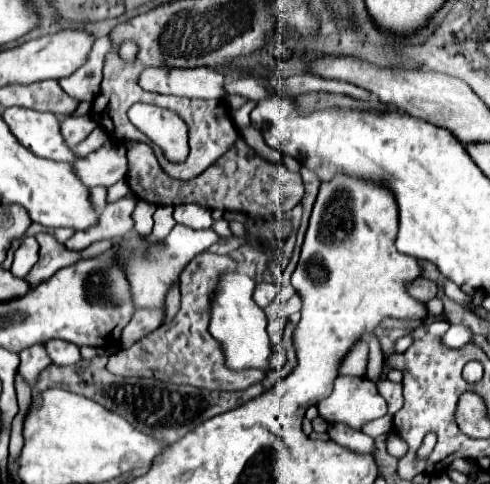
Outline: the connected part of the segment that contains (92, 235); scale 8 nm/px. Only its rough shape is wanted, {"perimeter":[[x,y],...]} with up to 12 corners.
{"perimeter":[[135,197],[109,203],[97,225],[75,231],[67,247],[81,251],[133,231]]}

